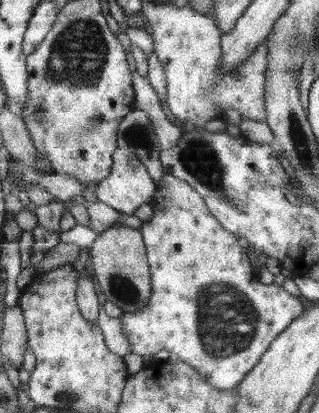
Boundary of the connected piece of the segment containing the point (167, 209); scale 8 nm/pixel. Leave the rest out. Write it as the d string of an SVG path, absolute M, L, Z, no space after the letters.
M164 173L155 185L155 192L148 202L152 216L139 228L152 291L147 304L138 312L121 313L119 316L121 332L129 342L129 353L156 358L175 354L178 361L195 369L199 378L211 388L235 389L246 372L257 364L272 340L291 324L291 320L301 316L303 306L297 296L290 295L279 285L257 282L245 250L239 247L237 238L209 214L196 190L169 173Z

